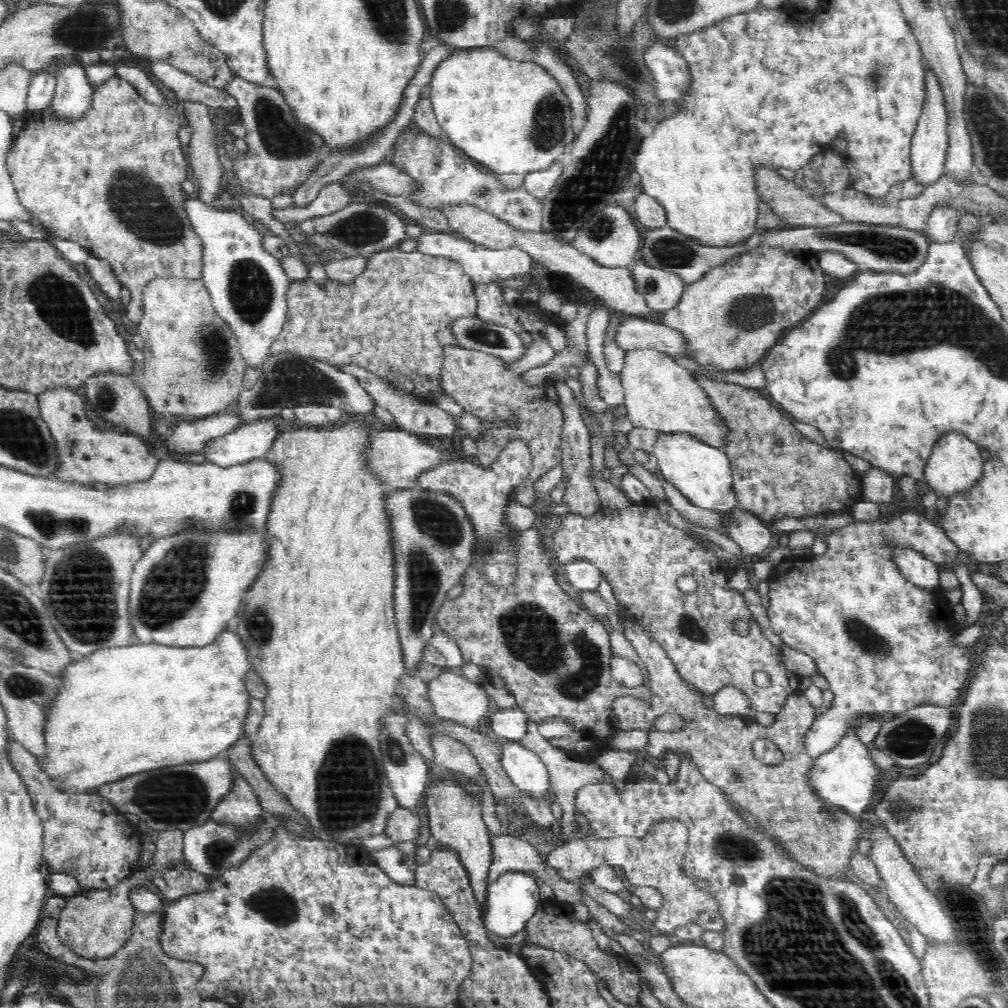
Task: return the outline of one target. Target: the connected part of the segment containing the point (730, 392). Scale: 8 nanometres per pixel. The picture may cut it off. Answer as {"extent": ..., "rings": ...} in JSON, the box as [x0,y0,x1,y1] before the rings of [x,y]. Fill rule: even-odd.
{"extent":[693,372,862,524],"rings":[[[693,372],[694,381],[700,390],[704,391],[704,398],[708,399],[708,406],[716,415],[717,423],[721,424],[725,439],[721,448],[729,460],[732,471],[733,489],[736,493],[737,504],[743,509],[752,511],[760,520],[767,524],[780,522],[784,518],[796,521],[816,519],[825,523],[832,517],[850,515],[851,510],[862,505],[861,479],[856,475],[850,464],[844,459],[842,451],[828,449],[804,438],[787,414],[778,408],[773,401],[760,396],[755,389],[746,388],[739,384],[732,384],[723,378],[714,378],[711,374]]]}

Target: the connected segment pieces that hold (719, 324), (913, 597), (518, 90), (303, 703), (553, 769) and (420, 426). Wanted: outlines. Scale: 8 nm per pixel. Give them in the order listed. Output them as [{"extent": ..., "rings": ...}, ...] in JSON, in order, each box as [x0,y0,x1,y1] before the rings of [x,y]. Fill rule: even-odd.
[{"extent":[659,241,826,370],"rings":[[[761,241],[756,248],[729,258],[722,266],[713,268],[707,275],[687,288],[680,308],[661,313],[659,322],[676,328],[690,341],[694,360],[702,365],[715,365],[725,369],[746,370],[759,364],[775,348],[787,332],[806,323],[816,310],[822,308],[826,294],[826,274],[816,274],[818,254],[805,247],[770,245]]]},{"extent":[767,511,971,759],"rings":[[[916,511],[907,512],[904,513],[901,517],[896,517],[893,520],[890,520],[890,522],[883,522],[878,519],[866,522],[866,521],[856,521],[853,520],[850,522],[850,524],[846,524],[844,526],[841,526],[840,528],[832,528],[830,530],[830,536],[828,536],[825,540],[828,543],[828,548],[826,549],[826,552],[821,555],[815,555],[812,556],[810,561],[788,561],[784,560],[784,562],[779,562],[774,570],[774,574],[769,576],[769,579],[767,580],[769,583],[769,591],[768,591],[768,607],[767,607],[767,617],[769,618],[769,624],[770,628],[772,628],[772,632],[774,635],[776,635],[776,638],[780,639],[780,642],[784,645],[788,645],[789,647],[795,648],[797,651],[800,651],[804,653],[808,658],[812,659],[812,663],[816,665],[816,670],[820,674],[822,674],[826,680],[829,682],[829,689],[832,690],[835,694],[834,704],[831,707],[827,707],[825,710],[822,710],[820,713],[819,718],[815,720],[814,723],[812,723],[812,726],[805,732],[804,736],[801,738],[801,746],[804,747],[804,751],[806,751],[806,754],[808,756],[812,757],[813,759],[816,758],[816,756],[820,756],[821,754],[824,754],[824,752],[828,752],[831,748],[834,748],[836,746],[836,742],[848,732],[848,728],[850,728],[850,722],[856,721],[852,720],[852,716],[856,714],[856,712],[866,712],[869,716],[872,715],[882,715],[884,712],[892,712],[894,715],[898,715],[905,710],[908,710],[909,708],[914,708],[923,704],[932,705],[933,707],[950,707],[955,701],[958,701],[958,698],[960,698],[960,688],[962,688],[962,685],[964,682],[966,682],[967,674],[968,674],[968,668],[971,668],[971,662],[970,662],[970,653],[968,653],[967,648],[960,648],[952,644],[953,636],[952,633],[950,633],[950,628],[952,628],[952,619],[948,617],[948,614],[950,612],[938,612],[938,608],[942,608],[936,600],[938,600],[938,597],[934,597],[934,595],[930,595],[930,593],[926,593],[926,591],[920,591],[920,588],[914,586],[900,571],[900,564],[898,561],[896,561],[896,556],[898,554],[903,554],[904,551],[914,551],[916,554],[922,555],[925,559],[928,559],[932,564],[934,564],[936,567],[940,569],[951,569],[954,567],[957,562],[959,562],[962,558],[962,554],[960,552],[960,549],[956,548],[956,545],[952,543],[946,535],[942,532],[942,529],[938,527],[933,521],[929,521],[926,519],[926,517],[923,517],[922,514],[916,514]]]},{"extent":[429,49,574,176],"rings":[[[464,49],[440,63],[429,87],[435,117],[450,142],[495,176],[526,176],[568,158],[564,152],[574,142],[570,106],[542,67],[506,58],[494,49]]]},{"extent":[235,422,522,841],"rings":[[[358,422],[348,423],[345,427],[332,428],[331,431],[317,431],[314,428],[300,429],[295,425],[291,431],[283,432],[282,436],[276,439],[272,450],[266,456],[268,460],[275,461],[275,464],[283,465],[283,484],[279,488],[278,495],[275,496],[274,507],[271,508],[266,524],[267,528],[270,528],[271,536],[275,536],[275,542],[271,544],[271,562],[268,563],[267,571],[251,586],[251,590],[244,594],[240,626],[235,633],[240,639],[241,646],[244,646],[244,654],[248,657],[250,668],[260,676],[265,686],[265,694],[261,698],[264,710],[260,728],[256,732],[255,740],[250,742],[252,759],[269,785],[288,800],[289,807],[304,818],[309,831],[320,839],[343,838],[363,841],[367,837],[380,836],[385,832],[389,816],[399,807],[385,776],[380,739],[383,732],[387,730],[387,720],[396,715],[418,719],[428,730],[442,733],[466,745],[477,760],[479,768],[482,769],[494,797],[508,797],[512,798],[512,801],[522,801],[521,792],[510,781],[501,761],[506,742],[500,738],[491,738],[484,731],[470,730],[466,725],[436,714],[425,716],[423,712],[419,712],[419,708],[415,708],[415,705],[407,704],[407,700],[398,691],[400,676],[409,671],[405,665],[403,645],[393,609],[392,552],[389,550],[388,525],[384,520],[384,509],[381,506],[381,497],[387,492],[387,488],[380,486],[376,479],[372,479],[372,475],[365,474],[364,470],[361,470],[360,459],[356,456],[361,441],[370,432],[372,431],[361,427]]]},{"extent":[520,716,607,844],"rings":[[[529,716],[526,718],[526,734],[520,740],[520,743],[536,753],[544,761],[546,768],[550,772],[553,790],[556,792],[556,799],[558,799],[559,804],[564,810],[562,821],[564,822],[565,829],[556,841],[559,844],[565,844],[569,839],[568,836],[571,835],[572,828],[576,826],[574,814],[576,810],[575,799],[577,798],[578,790],[581,790],[585,785],[593,784],[593,782],[604,781],[607,779],[607,775],[602,774],[596,764],[590,764],[590,760],[578,762],[578,759],[574,758],[567,750],[552,746],[549,740],[545,739],[539,733],[538,722],[532,720]]]},{"extent":[338,364,458,439],"rings":[[[346,364],[338,368],[340,371],[344,371],[344,373],[348,373],[348,375],[358,379],[358,382],[375,397],[376,404],[382,406],[382,408],[385,408],[392,414],[399,431],[412,434],[418,438],[419,436],[428,436],[428,438],[442,439],[452,437],[454,432],[456,432],[458,428],[456,417],[442,411],[442,409],[438,409],[436,405],[428,404],[428,402],[406,392],[404,389],[394,386],[384,377],[366,371],[358,366]]]}]

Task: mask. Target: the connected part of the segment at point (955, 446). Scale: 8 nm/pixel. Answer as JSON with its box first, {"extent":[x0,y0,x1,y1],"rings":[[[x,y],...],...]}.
{"extent":[924,431,982,497],"rings":[[[951,431],[945,433],[935,442],[925,468],[924,477],[938,496],[944,497],[958,492],[958,490],[968,490],[982,476],[982,466],[980,446],[972,442],[964,433]]]}

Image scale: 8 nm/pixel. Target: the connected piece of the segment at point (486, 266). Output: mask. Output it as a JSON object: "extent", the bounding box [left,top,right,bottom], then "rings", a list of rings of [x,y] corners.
{"extent":[415,232,533,285],"rings":[[[428,232],[416,237],[415,241],[417,243],[416,252],[423,255],[432,255],[433,257],[446,257],[460,263],[464,272],[468,273],[468,276],[476,285],[500,283],[502,280],[510,280],[510,278],[528,275],[533,261],[530,255],[523,253],[520,249],[496,250],[464,239],[453,233]]]}

